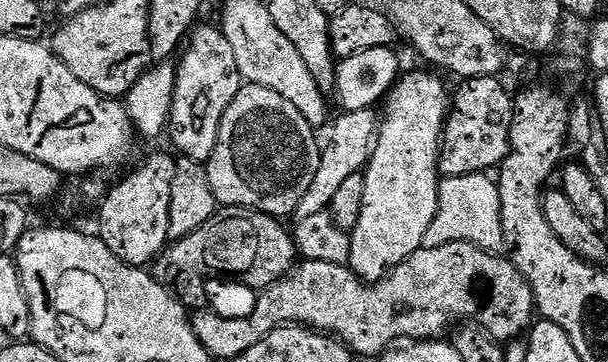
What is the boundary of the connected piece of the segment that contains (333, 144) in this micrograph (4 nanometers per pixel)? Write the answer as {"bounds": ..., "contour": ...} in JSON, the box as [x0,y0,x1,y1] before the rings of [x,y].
{"bounds":[296,109,380,219],"contour":[[[373,109],[345,111],[340,114],[334,122],[334,127],[332,127],[333,122],[329,127],[330,139],[327,142],[325,139],[322,146],[320,168],[316,168],[316,176],[298,205],[296,214],[299,219],[329,211],[333,197],[339,187],[343,186],[344,180],[353,174],[363,173],[370,160],[370,153],[374,150],[374,139],[380,125],[379,115]]]}

